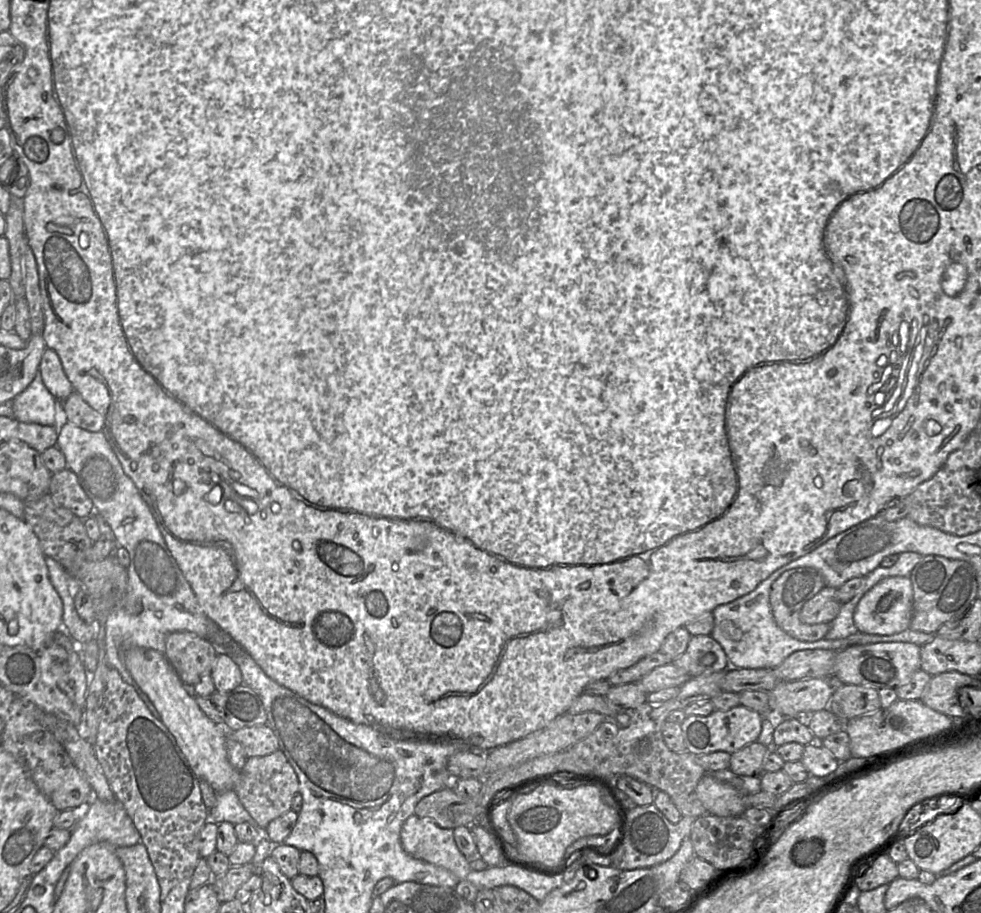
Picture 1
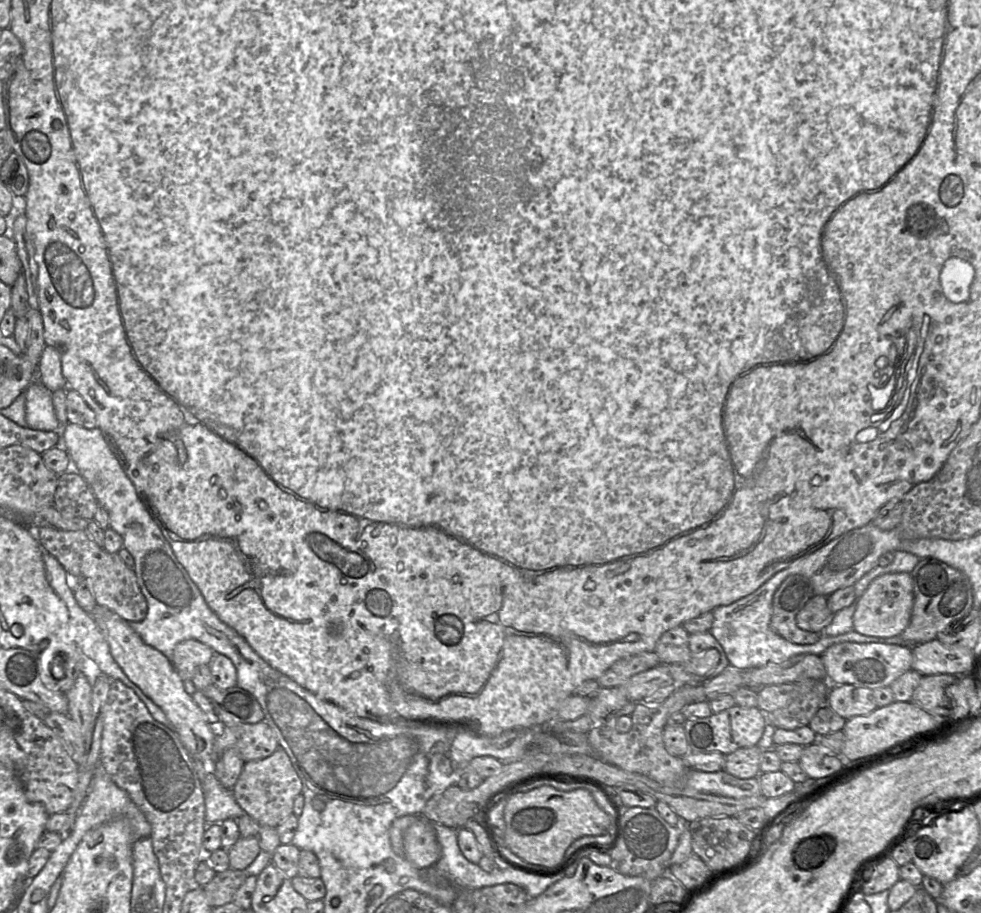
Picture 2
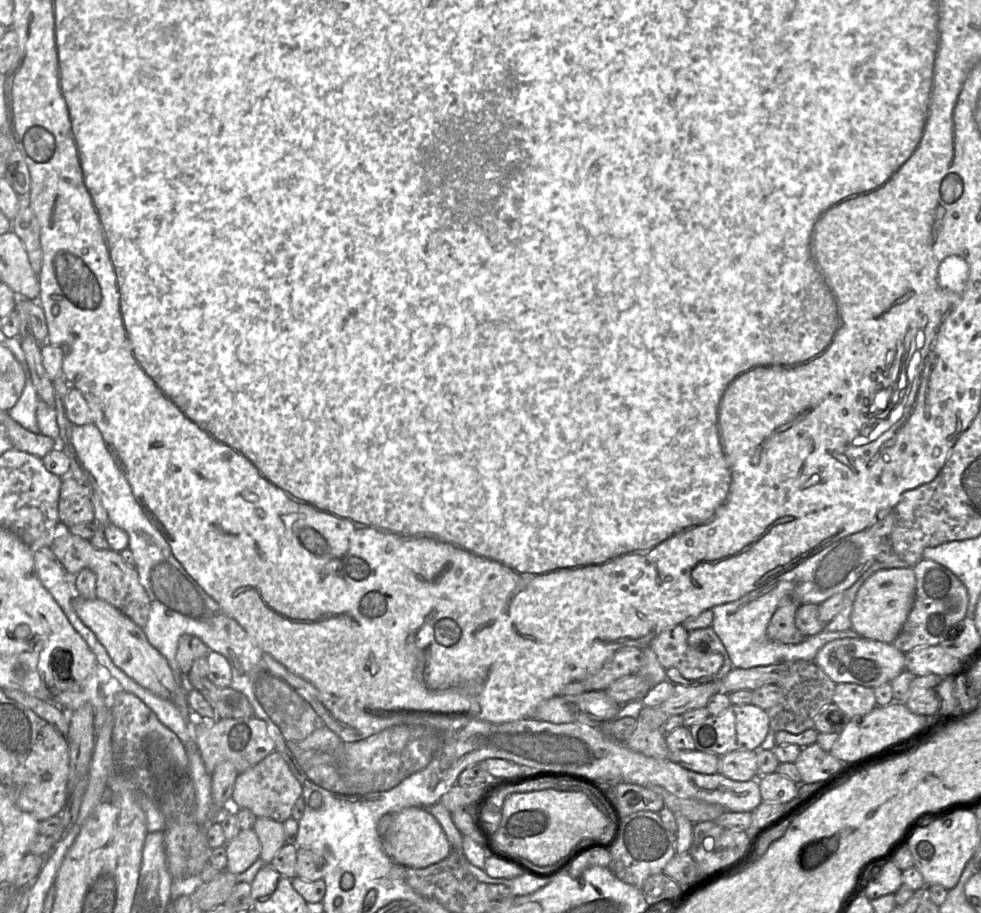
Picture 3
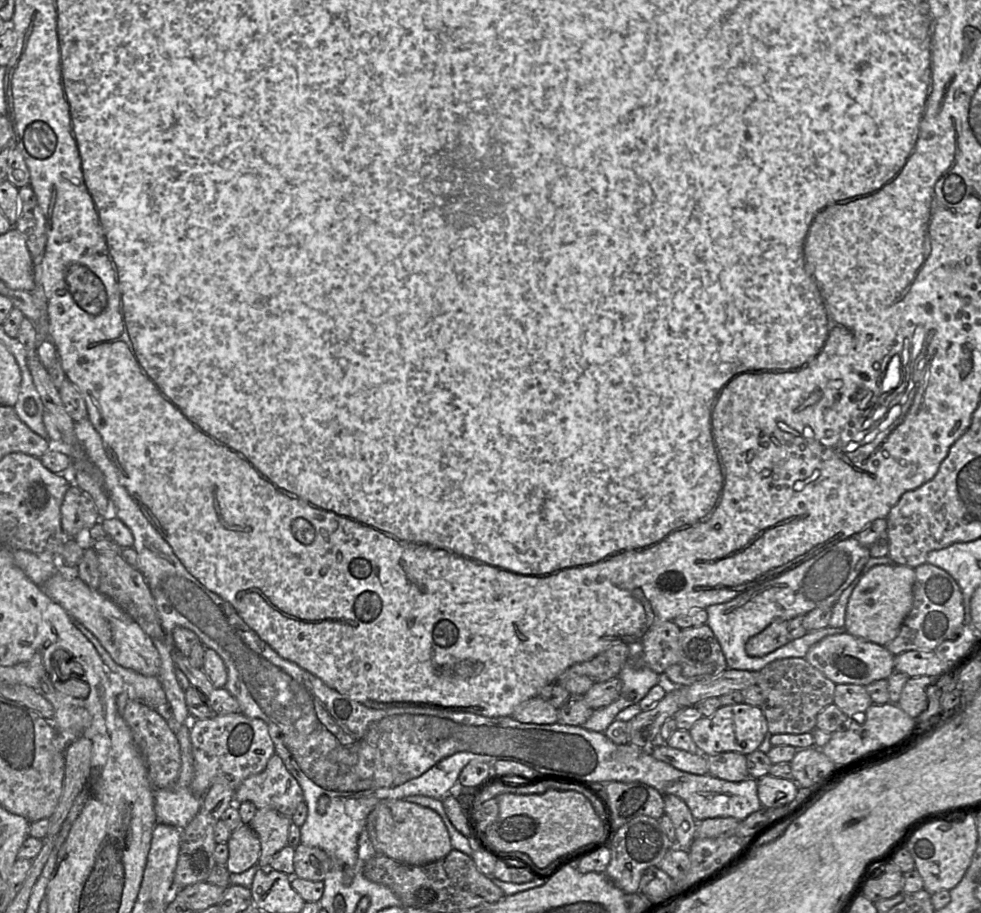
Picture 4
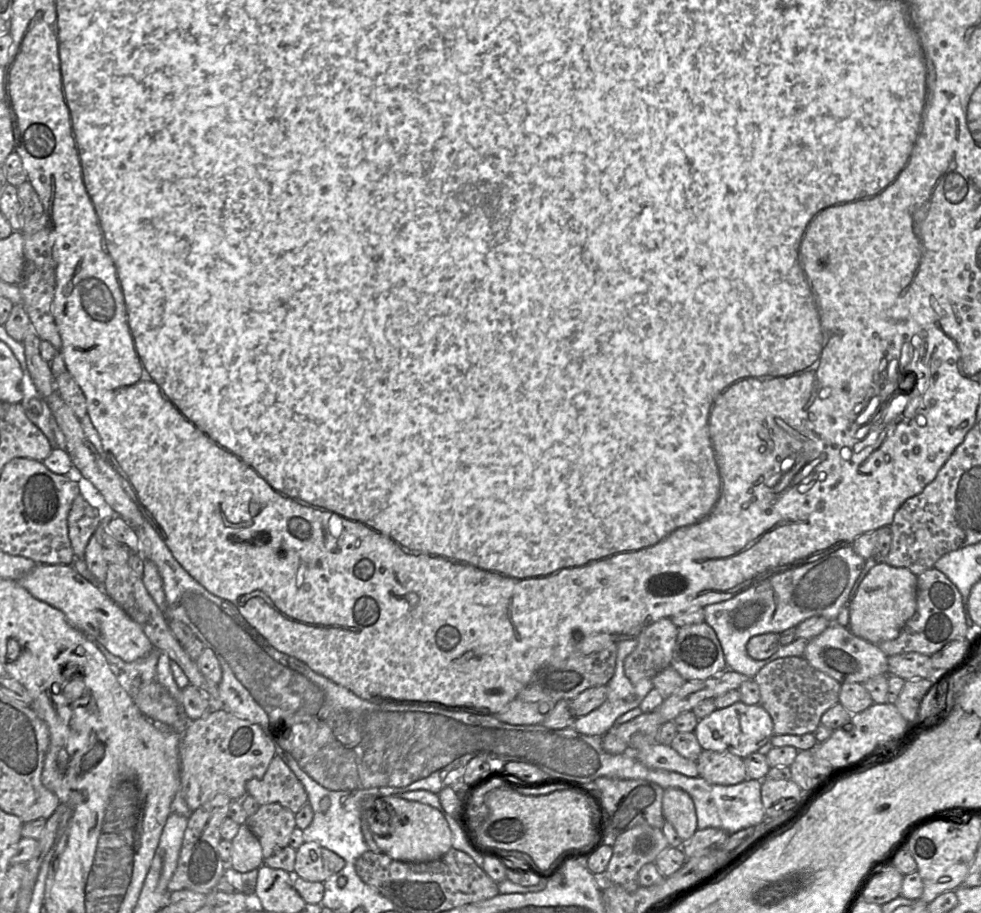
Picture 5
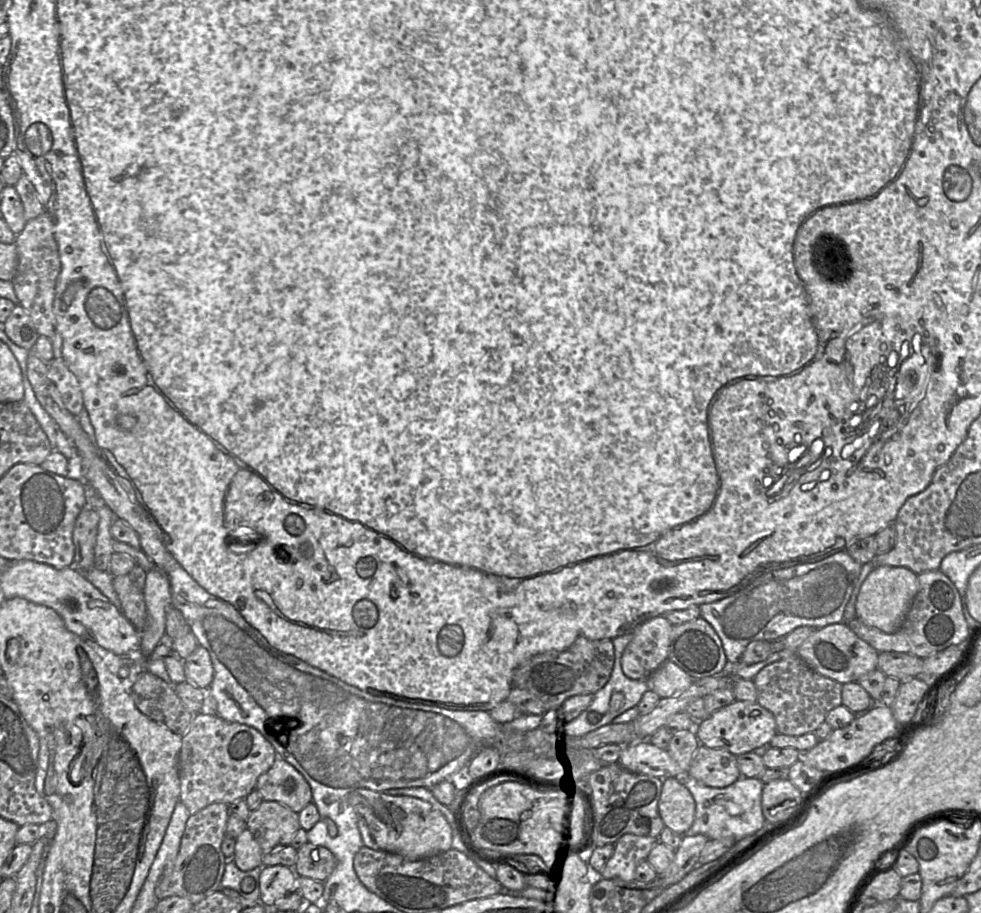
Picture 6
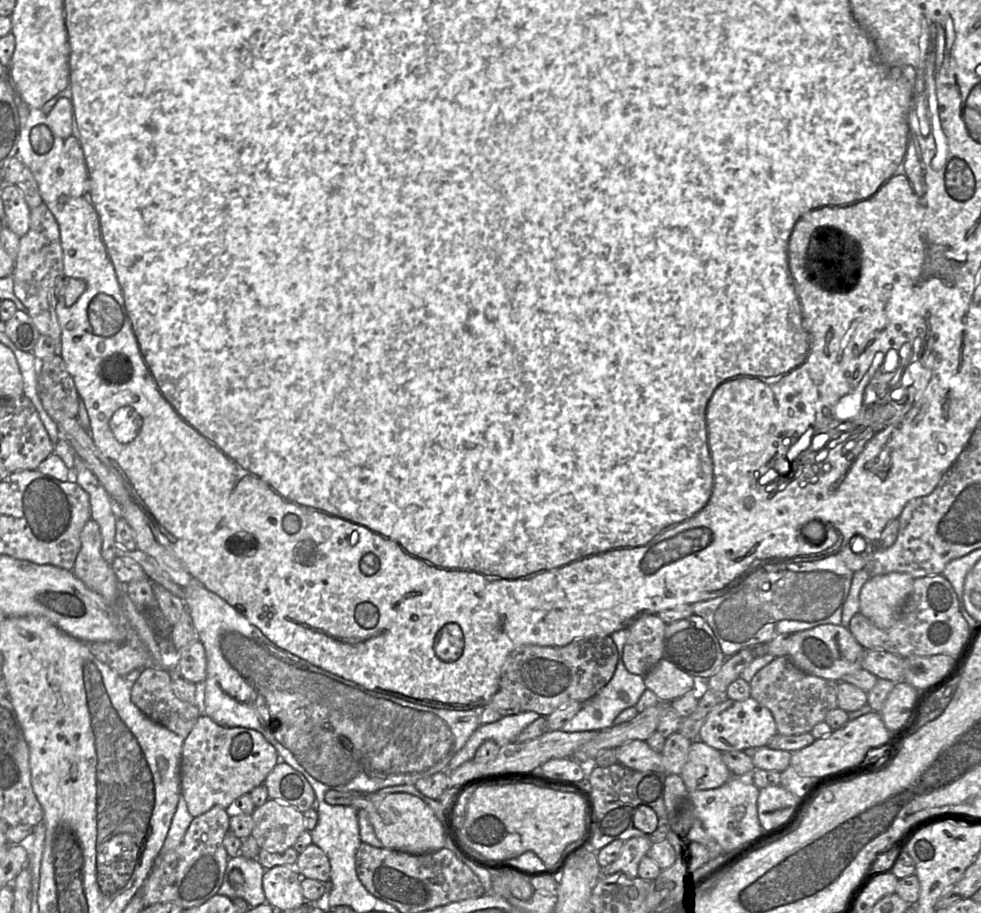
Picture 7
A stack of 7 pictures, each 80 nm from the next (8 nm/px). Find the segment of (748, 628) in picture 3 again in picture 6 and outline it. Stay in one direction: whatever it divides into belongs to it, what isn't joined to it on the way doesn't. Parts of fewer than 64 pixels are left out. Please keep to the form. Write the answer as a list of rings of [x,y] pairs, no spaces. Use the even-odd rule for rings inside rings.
[[[845,550],[818,561],[804,561],[785,568],[766,571],[734,594],[718,601],[700,605],[701,617],[718,634],[728,661],[726,674],[734,679],[753,680],[768,664],[795,655],[797,651],[783,649],[766,660],[752,665],[741,662],[746,646],[756,640],[774,641],[800,626],[814,629],[842,623],[862,564]]]

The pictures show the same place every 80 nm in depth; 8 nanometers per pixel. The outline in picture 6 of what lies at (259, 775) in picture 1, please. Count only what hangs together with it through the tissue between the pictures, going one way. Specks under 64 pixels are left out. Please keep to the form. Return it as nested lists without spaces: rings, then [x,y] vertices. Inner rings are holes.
[[[277,754],[271,768],[258,777],[255,789],[264,801],[279,802],[296,813],[312,802],[308,782]]]

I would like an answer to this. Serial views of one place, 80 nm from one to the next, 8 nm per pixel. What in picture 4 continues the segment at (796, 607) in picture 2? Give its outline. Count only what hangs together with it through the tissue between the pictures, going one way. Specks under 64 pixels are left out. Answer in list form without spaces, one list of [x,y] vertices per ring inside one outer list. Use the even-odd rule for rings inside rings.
[[[776,619],[762,632],[753,636],[746,643],[746,652],[752,657],[765,656],[790,641],[787,621]]]

